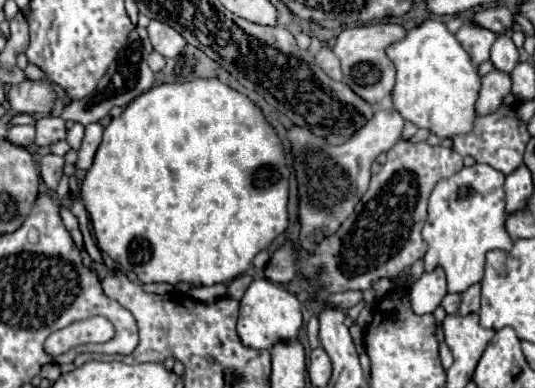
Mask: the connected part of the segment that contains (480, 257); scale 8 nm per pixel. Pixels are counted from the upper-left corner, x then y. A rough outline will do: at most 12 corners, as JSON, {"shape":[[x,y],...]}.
{"shape":[[484,163],[442,179],[422,237],[448,293],[512,249],[506,175]]}

